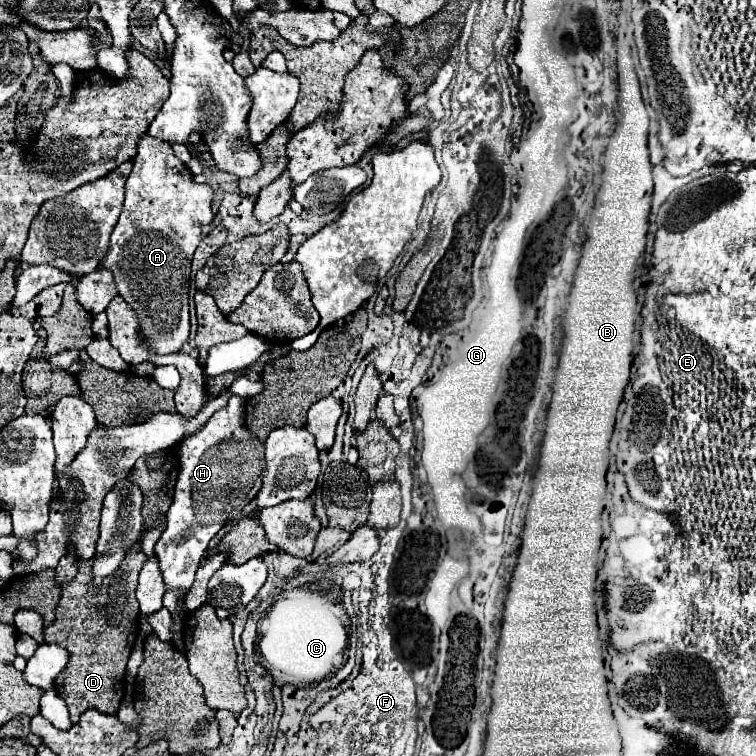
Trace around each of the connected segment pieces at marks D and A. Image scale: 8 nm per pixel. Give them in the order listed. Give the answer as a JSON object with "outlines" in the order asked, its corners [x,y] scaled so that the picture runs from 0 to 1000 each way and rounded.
{"outlines":[[[[184,712],[173,725],[168,725],[165,738],[157,746],[157,751],[147,762],[142,762],[134,770],[134,775],[128,775],[128,778],[120,775],[120,767],[123,767],[123,754],[120,754],[123,751],[123,741],[104,743],[102,762],[97,767],[91,767],[89,772],[83,772],[83,788],[81,788],[75,810],[73,810],[73,823],[60,831],[60,849],[62,852],[86,854],[89,862],[94,862],[94,873],[89,878],[89,884],[73,899],[73,913],[86,926],[97,958],[118,937],[131,937],[134,942],[142,942],[142,944],[152,944],[157,939],[157,931],[163,926],[165,881],[168,881],[173,857],[179,852],[181,836],[184,836],[184,796],[179,791],[179,778],[181,778],[184,757],[187,757],[189,746],[194,741],[197,738],[189,733],[187,712]]],[[[189,177],[165,243],[165,267],[134,354],[147,357],[157,389],[181,413],[187,439],[208,468],[239,463],[250,447],[250,362],[253,341],[266,320],[266,299],[282,291],[279,243],[261,243],[253,225],[231,209],[226,190]]]]}

